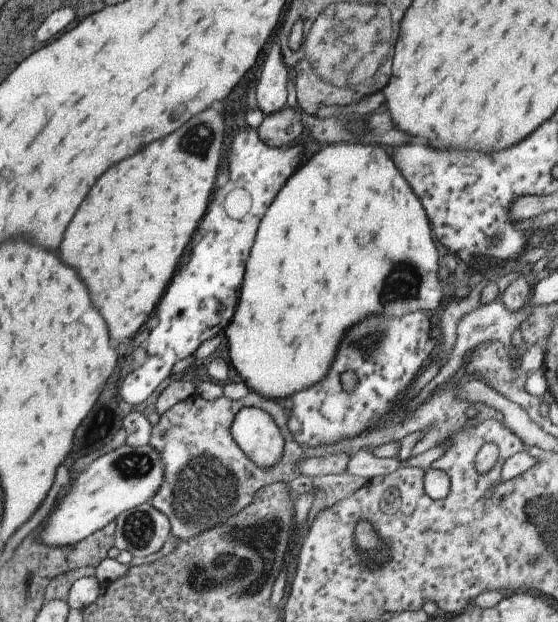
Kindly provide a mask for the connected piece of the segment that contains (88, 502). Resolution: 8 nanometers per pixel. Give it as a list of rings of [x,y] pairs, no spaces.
[[[122,445],[106,454],[102,454],[86,467],[84,472],[80,472],[74,480],[74,484],[68,490],[63,491],[64,498],[54,506],[48,522],[44,524],[42,532],[38,534],[38,540],[48,544],[48,546],[72,546],[94,534],[97,530],[104,528],[107,524],[114,521],[118,514],[125,510],[130,510],[139,504],[151,501],[154,494],[160,490],[164,482],[164,464],[158,450],[152,446],[144,445],[141,447],[131,447]]]

